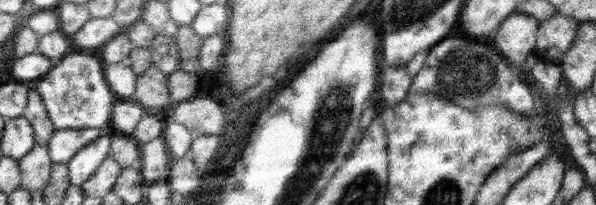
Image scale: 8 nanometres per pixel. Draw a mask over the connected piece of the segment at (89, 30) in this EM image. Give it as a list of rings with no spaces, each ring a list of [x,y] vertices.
[[[99,17],[87,21],[79,31],[70,37],[72,43],[77,43],[79,47],[102,47],[117,34],[123,32],[122,27],[117,25],[112,18],[102,19]]]

